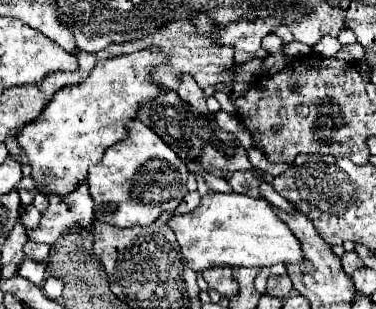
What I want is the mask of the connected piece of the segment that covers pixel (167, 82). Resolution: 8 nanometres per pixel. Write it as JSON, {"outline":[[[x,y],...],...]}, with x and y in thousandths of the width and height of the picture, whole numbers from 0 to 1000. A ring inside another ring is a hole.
{"outline":[[[465,65],[465,71],[444,71],[434,84],[423,84],[407,110],[391,110],[370,129],[348,129],[348,136],[327,136],[327,142],[295,142],[285,155],[290,168],[290,188],[301,181],[327,181],[327,175],[348,175],[348,168],[364,168],[364,162],[380,162],[380,155],[423,155],[449,194],[412,220],[412,233],[402,239],[402,259],[412,259],[412,272],[423,272],[423,285],[439,285],[439,291],[465,291],[476,278],[476,246],[481,239],[508,239],[519,252],[519,265],[529,272],[529,285],[551,285],[551,278],[572,278],[582,265],[609,265],[620,259],[620,233],[614,220],[630,214],[625,194],[620,194],[620,168],[625,155],[609,155],[609,149],[577,149],[566,142],[556,123],[524,110],[519,84],[503,71],[503,65]]]}

